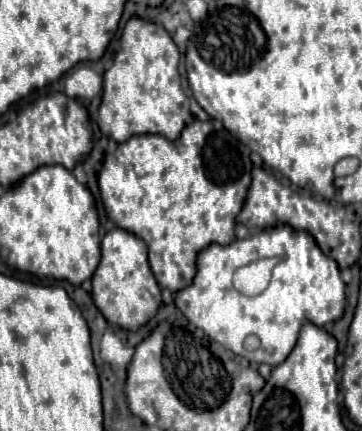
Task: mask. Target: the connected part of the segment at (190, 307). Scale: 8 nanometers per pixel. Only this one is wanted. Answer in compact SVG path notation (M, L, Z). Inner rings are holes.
M304 230L294 234L294 242L290 242L286 258L274 266L270 286L262 294L244 296L232 286L230 274L234 274L234 258L230 258L230 250L222 250L220 244L212 244L206 246L206 250L200 250L196 268L198 272L192 284L176 292L176 306L206 336L254 364L282 364L298 340L302 322L324 326L328 322L336 322L344 312L346 296L338 264L324 256L314 238ZM250 334L258 336L260 340L260 348L252 352L244 348L244 340Z

